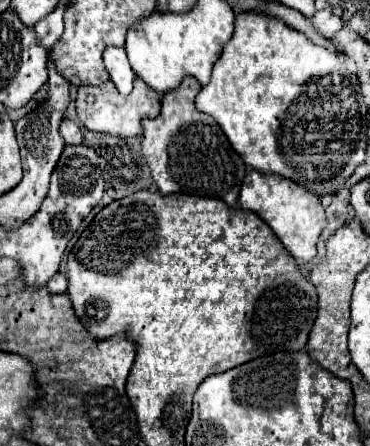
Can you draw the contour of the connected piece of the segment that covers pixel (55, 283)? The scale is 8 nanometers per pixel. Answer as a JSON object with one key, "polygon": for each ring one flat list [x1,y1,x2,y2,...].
{"polygon":[[56,273,50,281,48,281,48,291,52,291,52,293,66,293,66,285,68,285,68,281,66,281,66,277,62,275,62,273]]}

